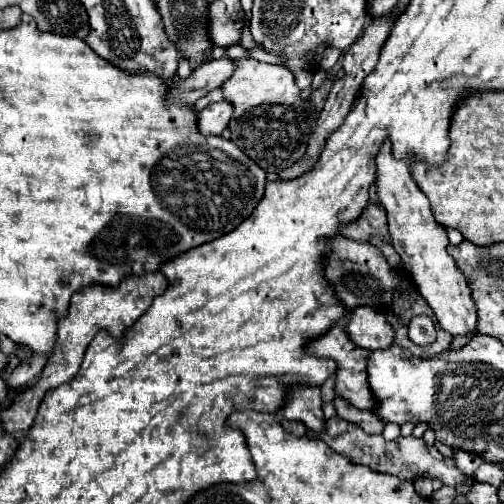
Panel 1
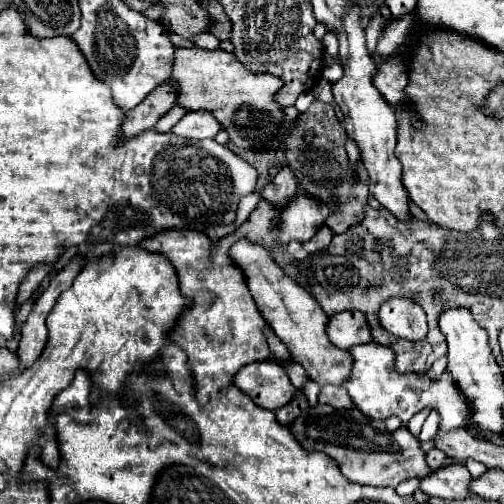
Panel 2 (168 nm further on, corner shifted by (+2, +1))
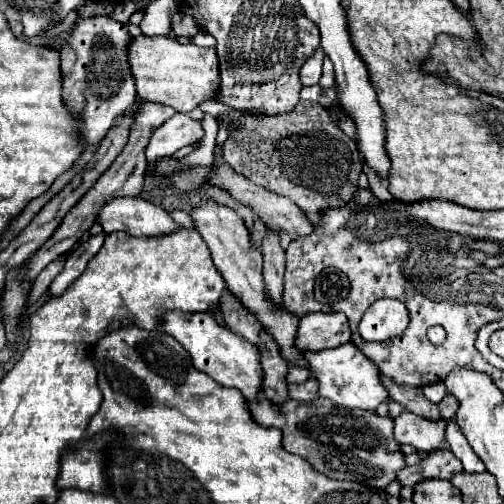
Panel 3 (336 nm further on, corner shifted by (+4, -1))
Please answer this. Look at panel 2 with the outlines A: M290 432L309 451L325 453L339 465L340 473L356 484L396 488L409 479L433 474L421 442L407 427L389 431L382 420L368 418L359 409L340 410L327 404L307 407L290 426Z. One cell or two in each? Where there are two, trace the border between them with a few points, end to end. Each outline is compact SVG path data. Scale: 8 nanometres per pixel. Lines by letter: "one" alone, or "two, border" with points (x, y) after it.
A: one

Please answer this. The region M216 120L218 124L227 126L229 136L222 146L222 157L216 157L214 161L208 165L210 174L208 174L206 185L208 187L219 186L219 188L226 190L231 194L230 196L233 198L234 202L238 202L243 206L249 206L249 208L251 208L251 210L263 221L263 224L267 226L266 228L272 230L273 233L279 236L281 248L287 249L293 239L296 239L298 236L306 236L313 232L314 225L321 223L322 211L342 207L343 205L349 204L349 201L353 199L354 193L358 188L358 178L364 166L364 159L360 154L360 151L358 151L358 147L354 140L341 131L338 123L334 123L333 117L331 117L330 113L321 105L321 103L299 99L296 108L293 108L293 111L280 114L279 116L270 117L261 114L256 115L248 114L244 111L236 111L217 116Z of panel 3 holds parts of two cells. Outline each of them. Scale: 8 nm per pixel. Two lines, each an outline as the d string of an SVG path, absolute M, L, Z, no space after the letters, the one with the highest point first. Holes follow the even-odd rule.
M299 99L293 111L279 116L248 114L244 111L217 116L218 124L227 126L229 136L222 146L222 158L233 169L253 180L253 183L280 196L288 197L305 212L309 223L321 223L322 211L349 204L358 188L358 178L364 159L352 138L341 131L338 123L321 103Z
M216 157L210 165L208 165L210 174L206 180L206 185L219 186L219 188L226 190L231 194L234 202L238 202L243 206L249 206L253 212L263 221L263 224L267 226L268 230L272 230L277 234L280 239L280 246L283 249L287 249L288 245L292 243L293 239L298 236L306 236L313 232L314 224L310 224L308 217L305 216L305 212L298 208L297 204L294 204L288 197L280 196L275 192L271 192L255 183L253 180L239 173L224 162L224 158Z

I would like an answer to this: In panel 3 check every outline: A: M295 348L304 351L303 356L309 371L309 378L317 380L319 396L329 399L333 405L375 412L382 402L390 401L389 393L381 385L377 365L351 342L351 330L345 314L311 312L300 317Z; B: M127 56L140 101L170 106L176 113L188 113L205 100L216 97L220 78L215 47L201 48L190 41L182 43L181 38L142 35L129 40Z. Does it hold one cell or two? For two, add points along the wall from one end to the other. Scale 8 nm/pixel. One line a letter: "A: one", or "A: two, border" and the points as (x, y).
A: two, border (350, 342), (319, 350), (306, 350), (304, 352)
B: one

